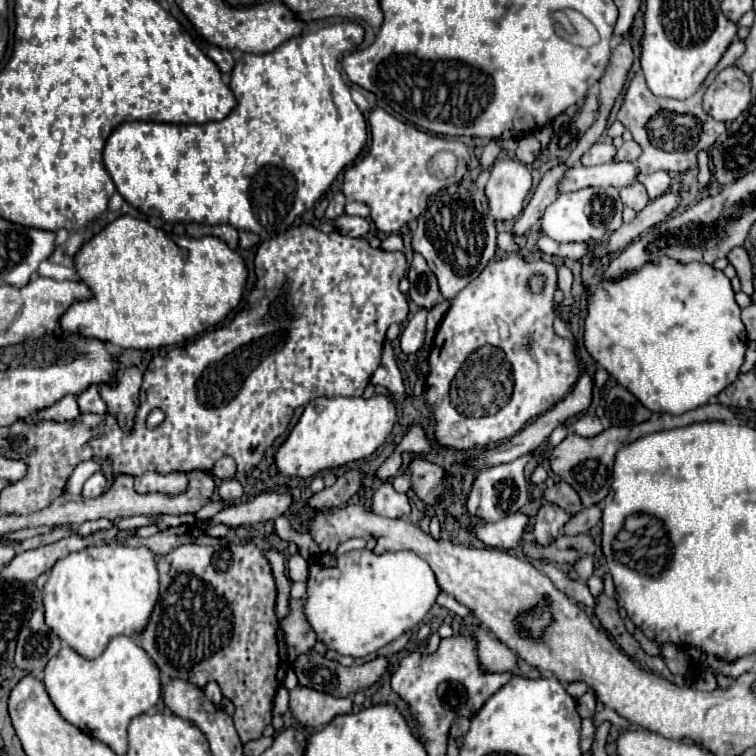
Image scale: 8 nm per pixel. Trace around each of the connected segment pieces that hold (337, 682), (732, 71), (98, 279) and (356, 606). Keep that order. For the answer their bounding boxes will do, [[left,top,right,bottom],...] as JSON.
[[283,649,387,697],[703,65,751,121],[59,215,247,349],[305,549,439,659]]

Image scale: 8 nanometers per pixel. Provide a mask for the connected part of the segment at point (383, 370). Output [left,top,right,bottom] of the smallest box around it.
[371,341,405,399]

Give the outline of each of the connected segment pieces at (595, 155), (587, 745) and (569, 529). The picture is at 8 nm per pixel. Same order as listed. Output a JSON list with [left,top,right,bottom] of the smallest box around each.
[[579,141,617,165],[580,718,596,754],[563,507,601,535]]

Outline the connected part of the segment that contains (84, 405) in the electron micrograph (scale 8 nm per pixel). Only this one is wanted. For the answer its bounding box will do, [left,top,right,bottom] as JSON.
[77,385,107,415]

